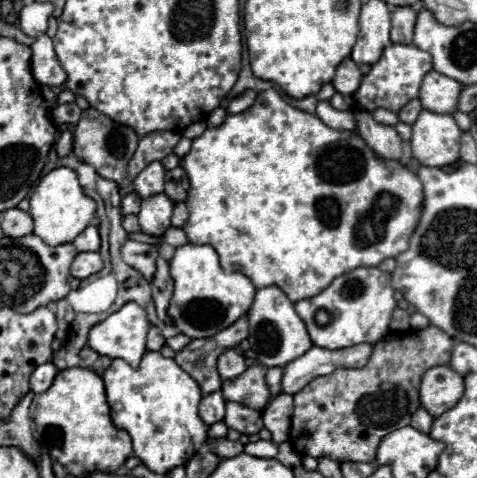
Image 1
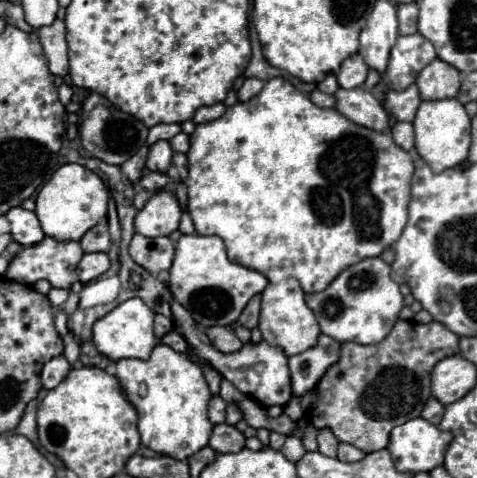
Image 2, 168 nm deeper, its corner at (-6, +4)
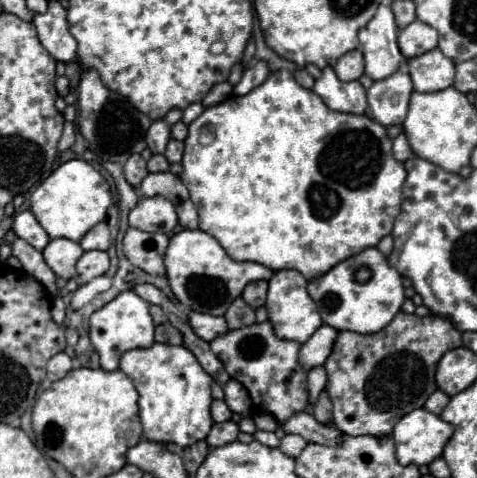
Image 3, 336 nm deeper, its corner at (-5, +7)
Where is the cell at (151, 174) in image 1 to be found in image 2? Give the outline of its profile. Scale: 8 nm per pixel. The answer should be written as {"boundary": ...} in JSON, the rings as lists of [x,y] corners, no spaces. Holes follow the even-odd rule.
{"boundary":[[[160,140],[160,142],[156,142],[156,144],[150,146],[146,168],[150,172],[162,172],[164,174],[168,170],[168,164],[172,162],[172,156],[174,156],[174,152],[172,152],[170,144],[164,142],[164,140]]]}

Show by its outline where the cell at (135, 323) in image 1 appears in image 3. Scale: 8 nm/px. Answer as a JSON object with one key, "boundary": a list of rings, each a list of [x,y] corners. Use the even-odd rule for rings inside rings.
{"boundary":[[[133,291],[119,293],[113,301],[103,305],[101,309],[97,309],[89,321],[89,337],[91,337],[95,351],[99,353],[101,367],[105,371],[117,371],[119,359],[125,351],[139,349],[139,347],[151,347],[155,343],[153,331],[155,331],[155,325],[153,325],[153,319],[149,315],[149,303],[143,301]]]}

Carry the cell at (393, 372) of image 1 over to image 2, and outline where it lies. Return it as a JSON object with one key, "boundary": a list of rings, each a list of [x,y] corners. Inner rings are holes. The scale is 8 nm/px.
{"boundary":[[[398,320],[392,332],[378,344],[362,346],[356,342],[346,342],[342,344],[340,360],[334,366],[330,366],[328,372],[318,382],[316,386],[318,400],[306,412],[306,420],[316,430],[330,428],[340,442],[348,442],[366,454],[384,450],[388,446],[388,436],[392,428],[420,416],[426,400],[430,398],[430,370],[434,368],[434,364],[440,362],[442,358],[454,356],[456,352],[458,352],[458,336],[440,322],[418,324],[418,322]]]}

